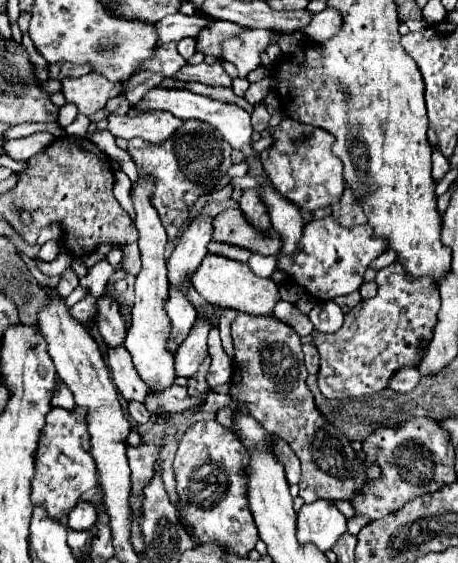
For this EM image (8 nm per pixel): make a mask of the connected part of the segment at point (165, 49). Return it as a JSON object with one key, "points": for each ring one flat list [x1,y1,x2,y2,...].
{"points":[[168,42,168,46,158,46,154,60,146,60,146,64,142,64,140,70,148,68,154,72,164,72,168,78,172,78,172,74,176,74,184,64,186,60,178,54,176,42]]}

